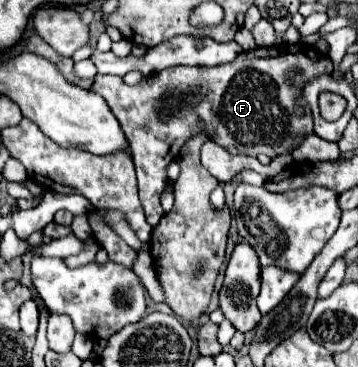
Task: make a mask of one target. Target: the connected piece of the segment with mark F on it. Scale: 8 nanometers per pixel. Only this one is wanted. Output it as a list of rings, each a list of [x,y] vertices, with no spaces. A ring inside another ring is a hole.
[[[285,43],[285,45],[273,47],[273,49],[259,47],[255,51],[239,55],[239,59],[235,59],[235,63],[225,63],[225,65],[215,65],[215,67],[185,67],[185,65],[167,67],[155,75],[145,77],[141,83],[137,83],[133,87],[125,85],[125,81],[117,75],[99,75],[97,73],[91,91],[101,95],[109,103],[113,115],[119,119],[119,123],[123,125],[123,131],[127,131],[127,137],[131,139],[133,163],[137,169],[137,183],[139,183],[139,199],[145,209],[147,223],[151,227],[155,227],[159,223],[159,219],[163,217],[159,197],[163,193],[163,187],[167,185],[165,167],[171,159],[178,160],[183,143],[195,135],[201,119],[205,121],[205,127],[211,133],[211,139],[215,143],[219,143],[221,147],[225,147],[229,153],[235,153],[235,155],[243,153],[243,155],[251,155],[251,157],[265,153],[271,159],[277,155],[283,155],[283,153],[291,153],[293,149],[297,149],[303,143],[303,139],[307,135],[313,133],[311,111],[309,111],[307,103],[301,99],[300,90],[313,77],[331,73],[331,71],[333,71],[333,61],[327,55],[321,55],[319,51],[315,53],[307,45],[303,45],[303,49],[301,49],[299,43],[297,45]],[[290,69],[300,69],[300,72],[293,79],[287,79]],[[169,95],[173,97],[175,109],[179,109],[179,111],[173,111],[169,115],[169,119],[163,119],[161,101]],[[299,105],[303,107],[303,115],[297,115]]]

